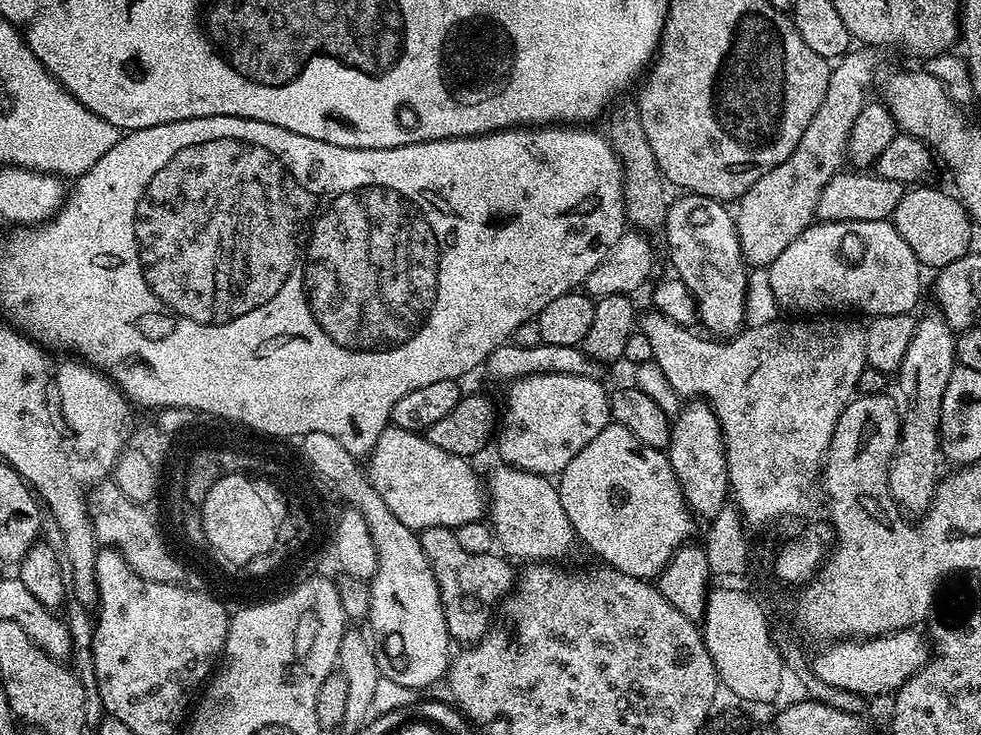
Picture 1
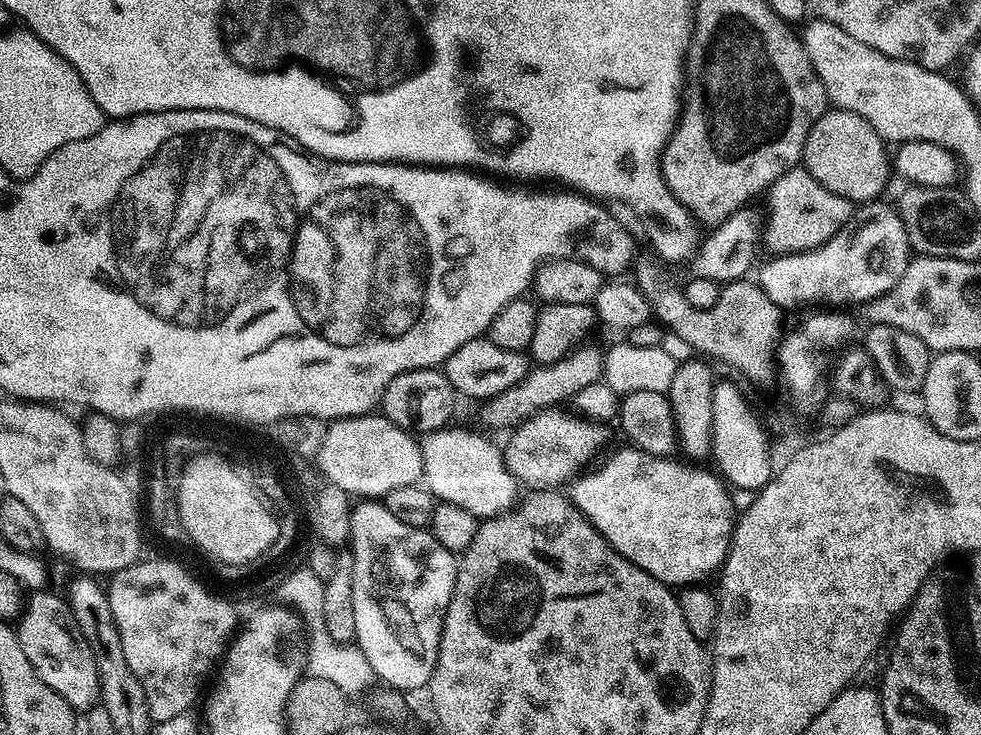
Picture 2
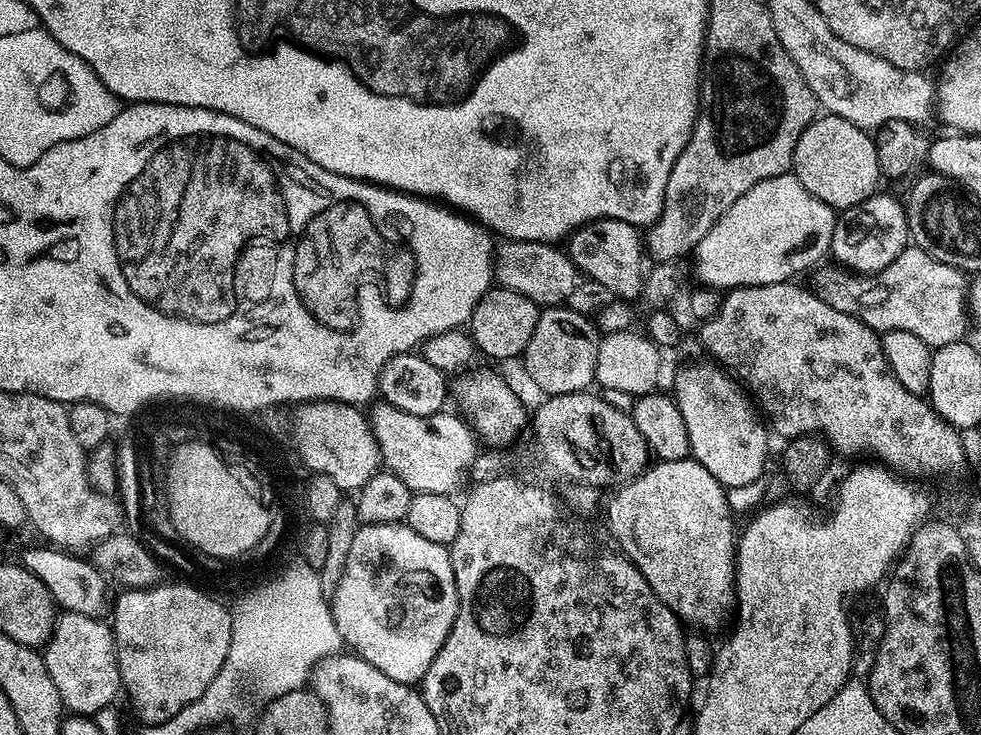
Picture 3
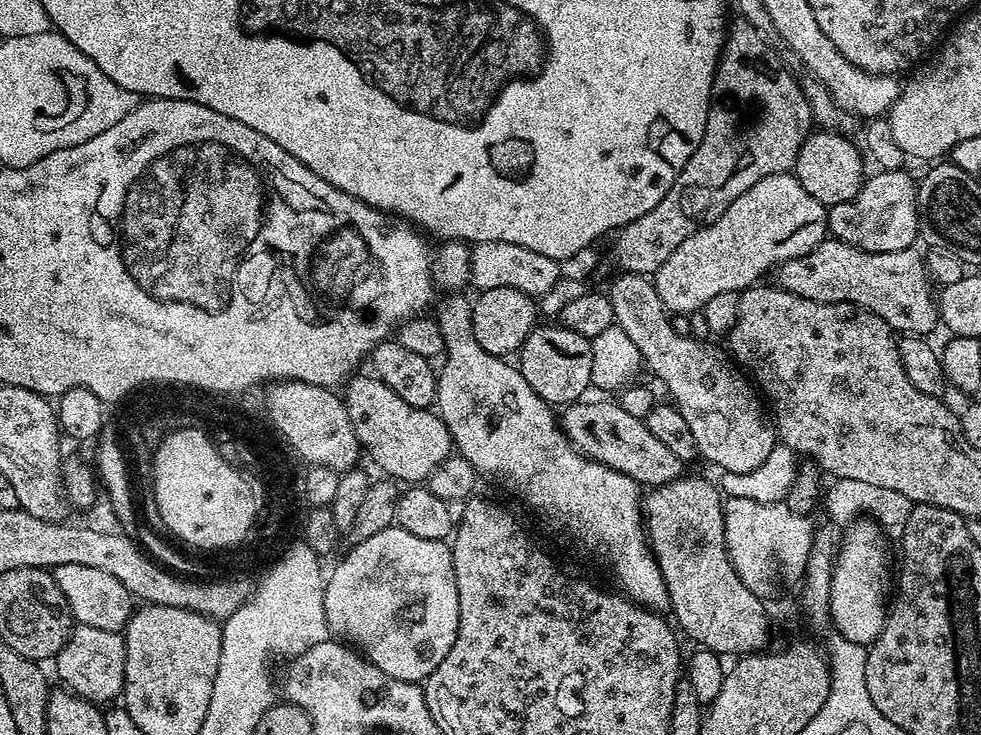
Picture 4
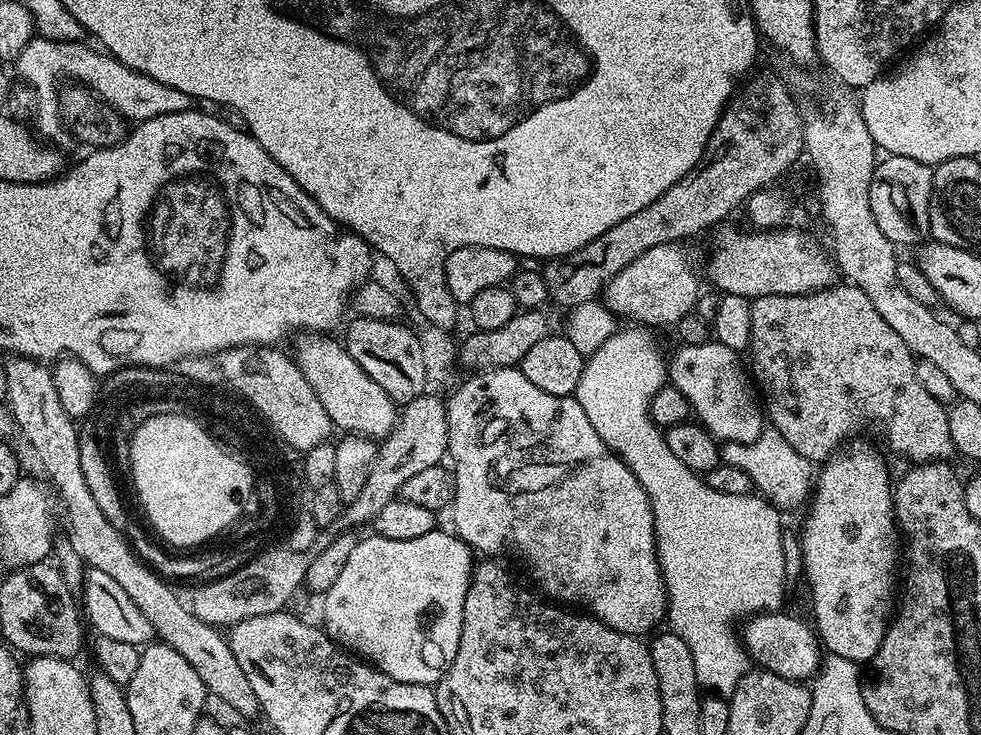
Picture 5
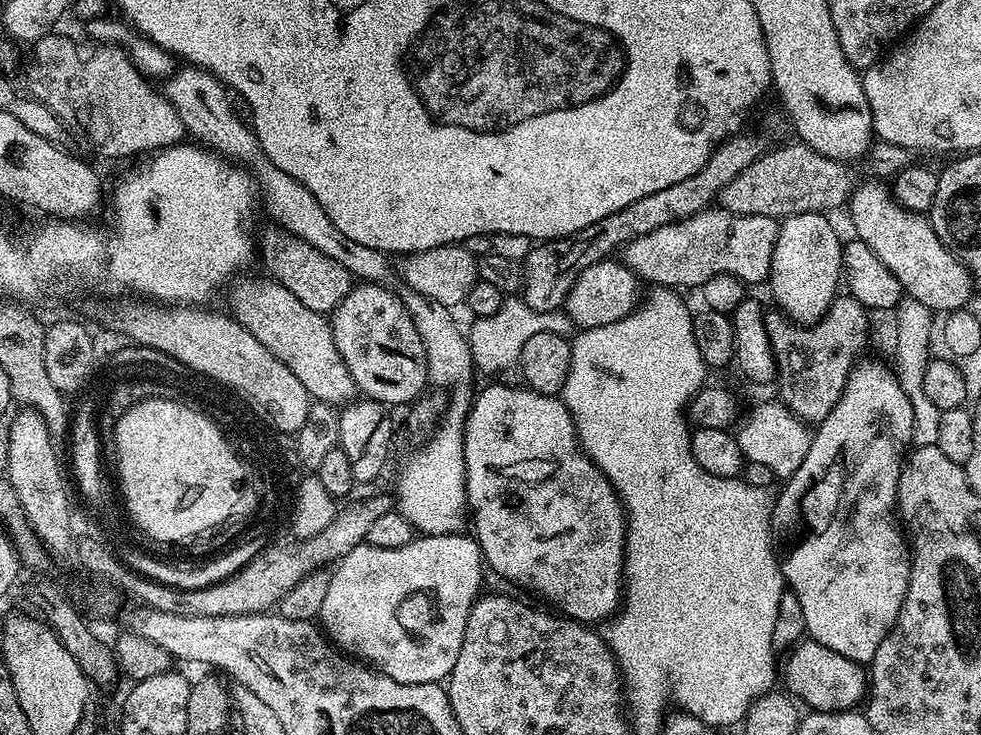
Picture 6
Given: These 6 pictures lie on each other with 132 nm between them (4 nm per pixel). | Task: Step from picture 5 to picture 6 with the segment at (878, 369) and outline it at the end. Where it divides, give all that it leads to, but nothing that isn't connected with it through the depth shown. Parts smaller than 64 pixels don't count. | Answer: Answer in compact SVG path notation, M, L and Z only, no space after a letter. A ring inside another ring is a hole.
M840 294L832 301L828 312L815 323L805 326L803 323L790 322L788 316L780 310L768 310L764 313L766 334L770 334L770 346L776 359L776 380L780 384L779 399L791 412L809 426L818 426L834 410L838 398L844 392L848 375L852 373L861 359L864 347L868 344L869 309L859 304L849 294Z

